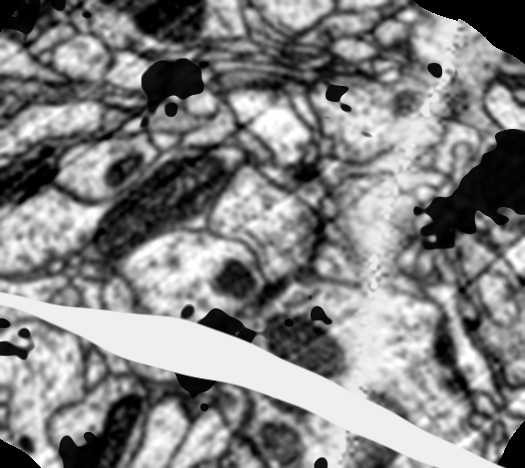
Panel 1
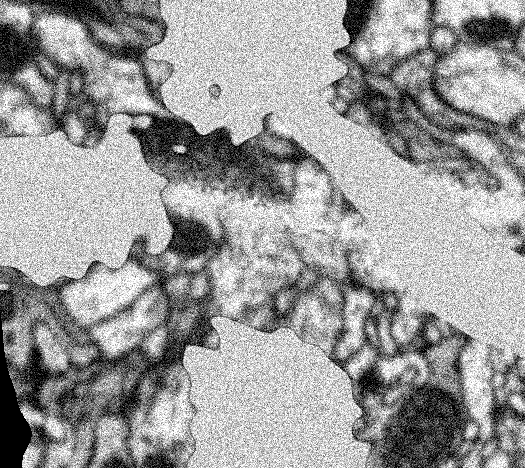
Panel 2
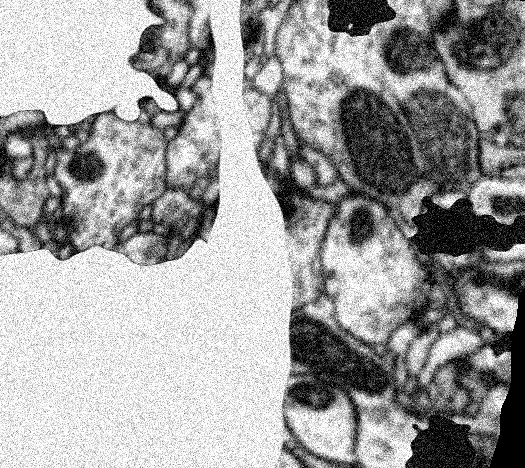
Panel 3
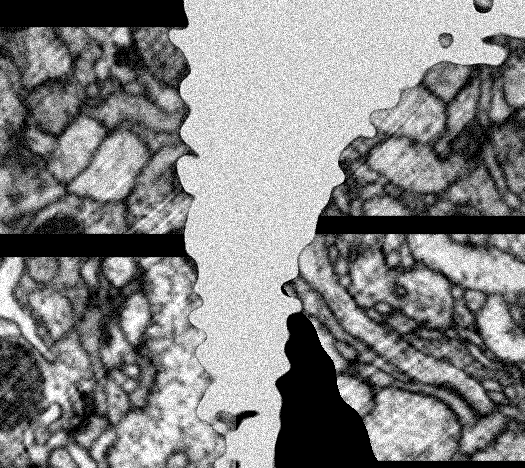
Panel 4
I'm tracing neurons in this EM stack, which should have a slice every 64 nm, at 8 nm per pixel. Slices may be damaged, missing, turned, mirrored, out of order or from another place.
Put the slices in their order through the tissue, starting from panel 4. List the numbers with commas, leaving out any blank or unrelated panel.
4, 2, 1, 3

